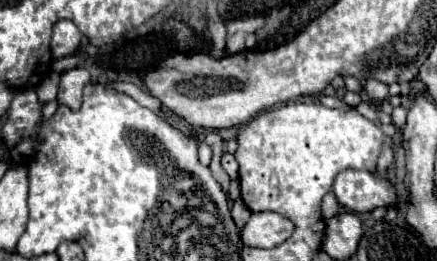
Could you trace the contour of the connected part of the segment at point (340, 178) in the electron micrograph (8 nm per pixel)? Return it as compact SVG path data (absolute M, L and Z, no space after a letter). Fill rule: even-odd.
M360 169L340 171L334 179L332 193L350 211L372 211L396 201L396 189L388 179Z

